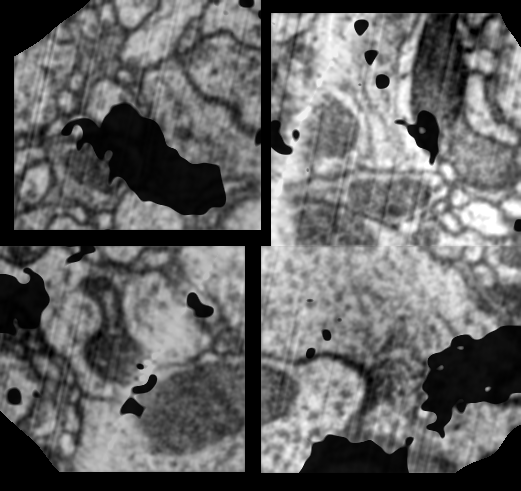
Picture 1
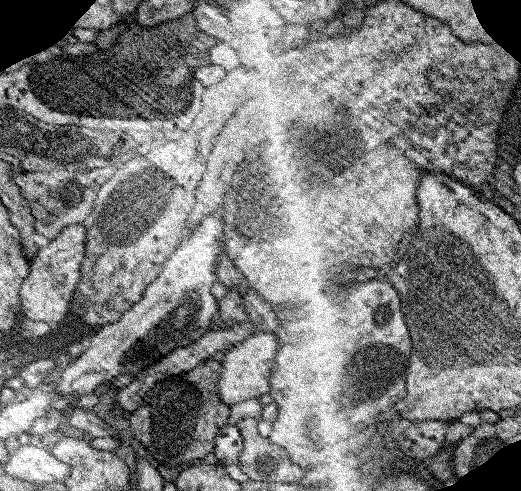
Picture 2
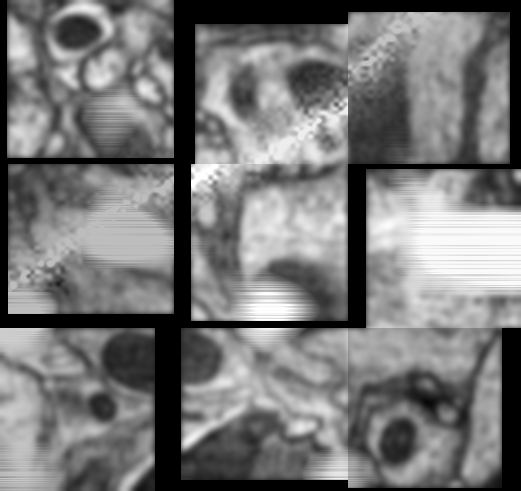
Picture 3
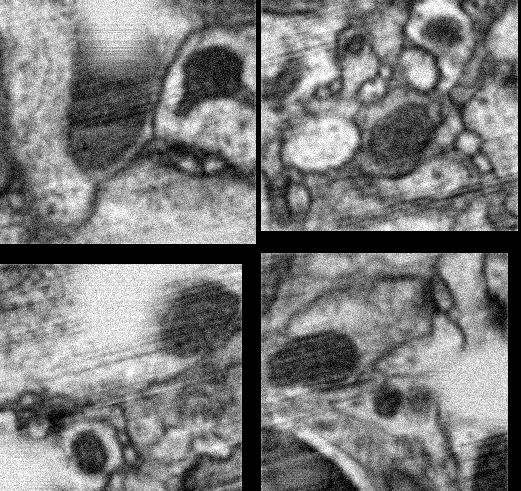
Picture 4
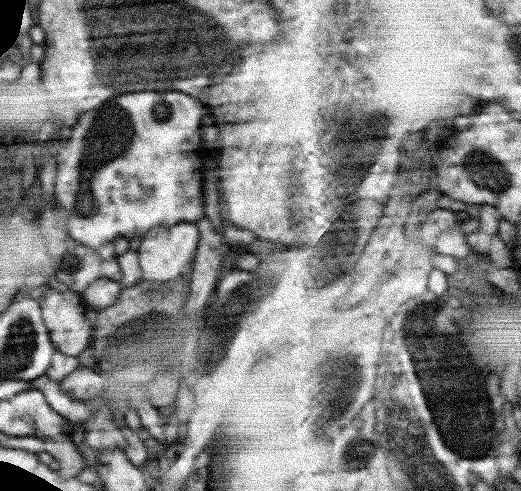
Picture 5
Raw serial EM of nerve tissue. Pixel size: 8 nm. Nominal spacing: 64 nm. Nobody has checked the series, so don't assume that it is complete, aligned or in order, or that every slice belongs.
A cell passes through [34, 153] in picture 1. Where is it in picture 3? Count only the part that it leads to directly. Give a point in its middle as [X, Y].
[67, 75]

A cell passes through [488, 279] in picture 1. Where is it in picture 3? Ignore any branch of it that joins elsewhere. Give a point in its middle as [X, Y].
[376, 398]

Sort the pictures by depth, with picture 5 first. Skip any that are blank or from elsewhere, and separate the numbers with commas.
5, 2, 3, 4, 1

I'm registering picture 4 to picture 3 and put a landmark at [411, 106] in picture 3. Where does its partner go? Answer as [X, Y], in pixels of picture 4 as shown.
[64, 87]

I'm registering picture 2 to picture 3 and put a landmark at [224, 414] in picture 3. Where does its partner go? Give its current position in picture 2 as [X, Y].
[146, 128]

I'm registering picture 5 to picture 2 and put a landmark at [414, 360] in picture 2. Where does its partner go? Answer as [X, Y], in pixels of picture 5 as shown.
[110, 93]

